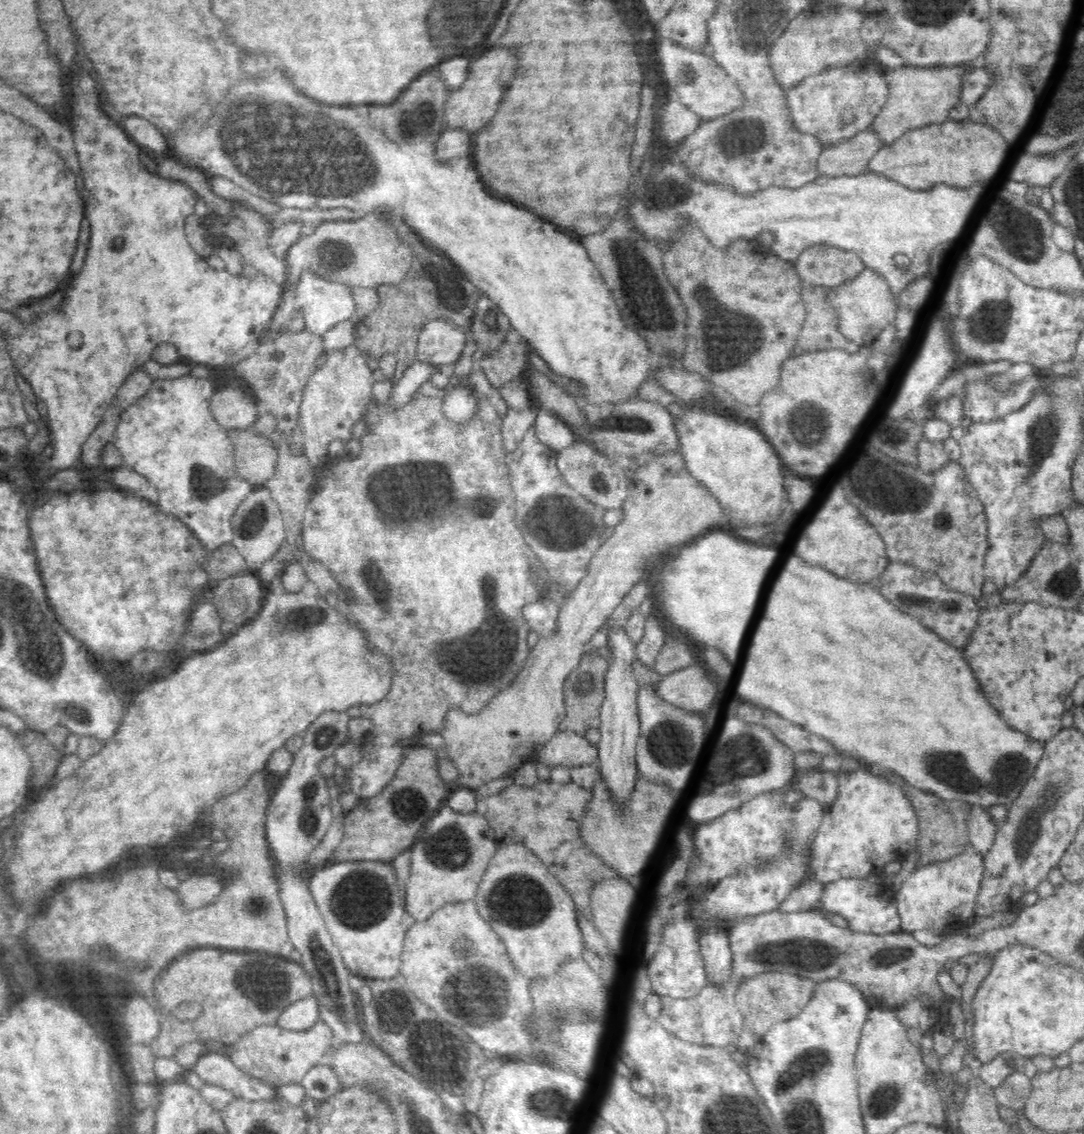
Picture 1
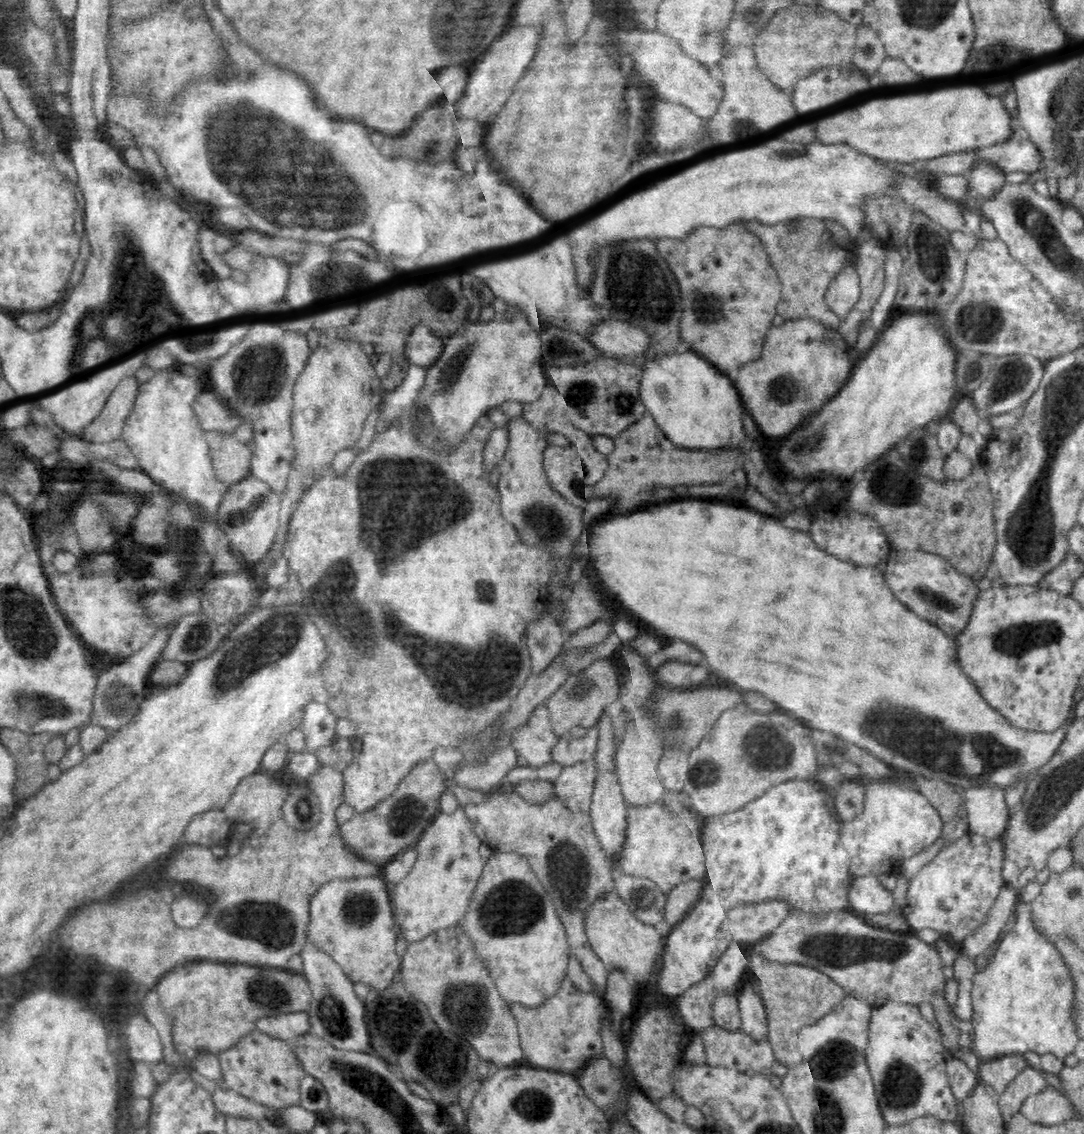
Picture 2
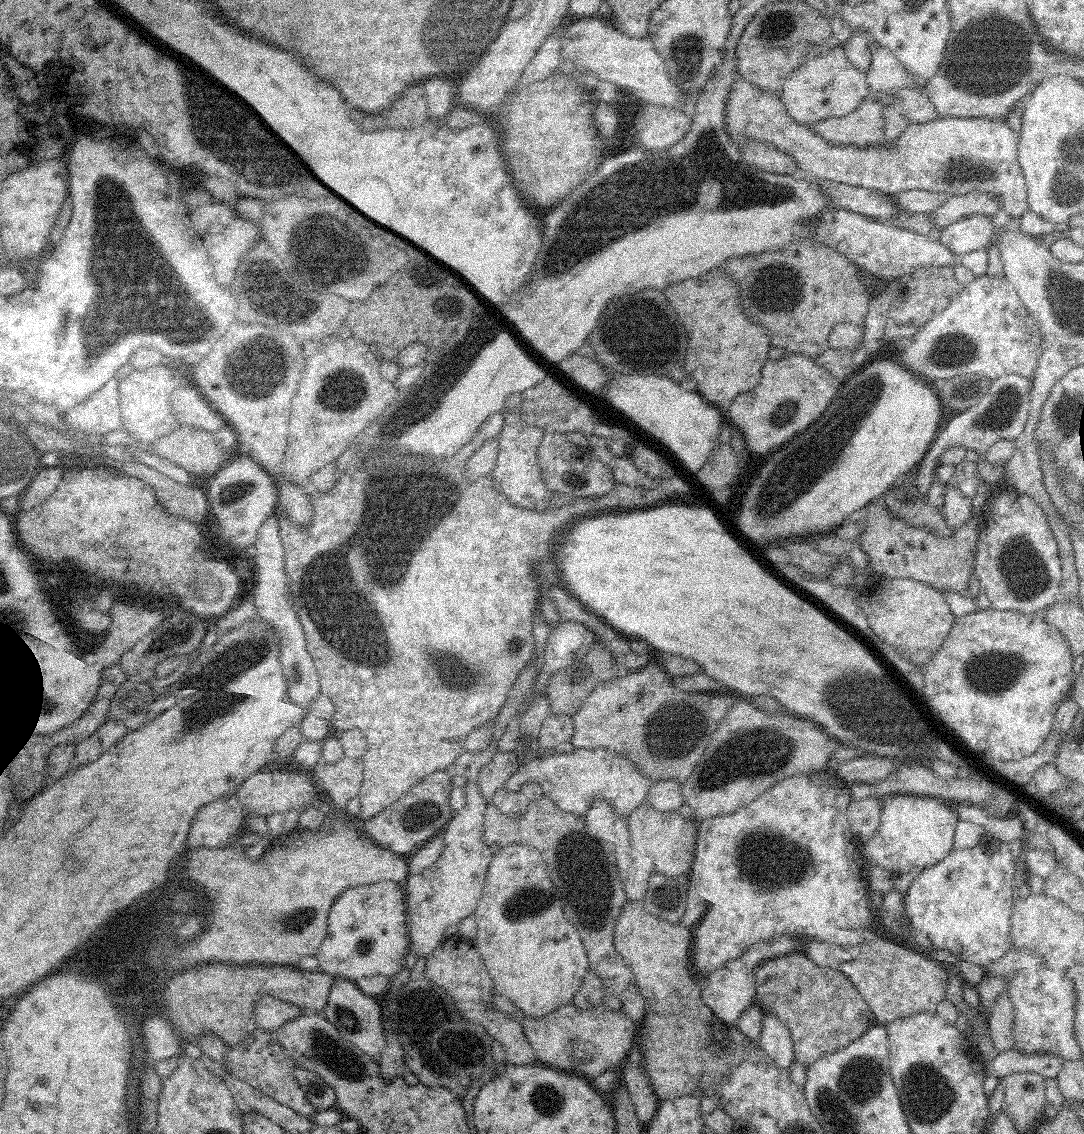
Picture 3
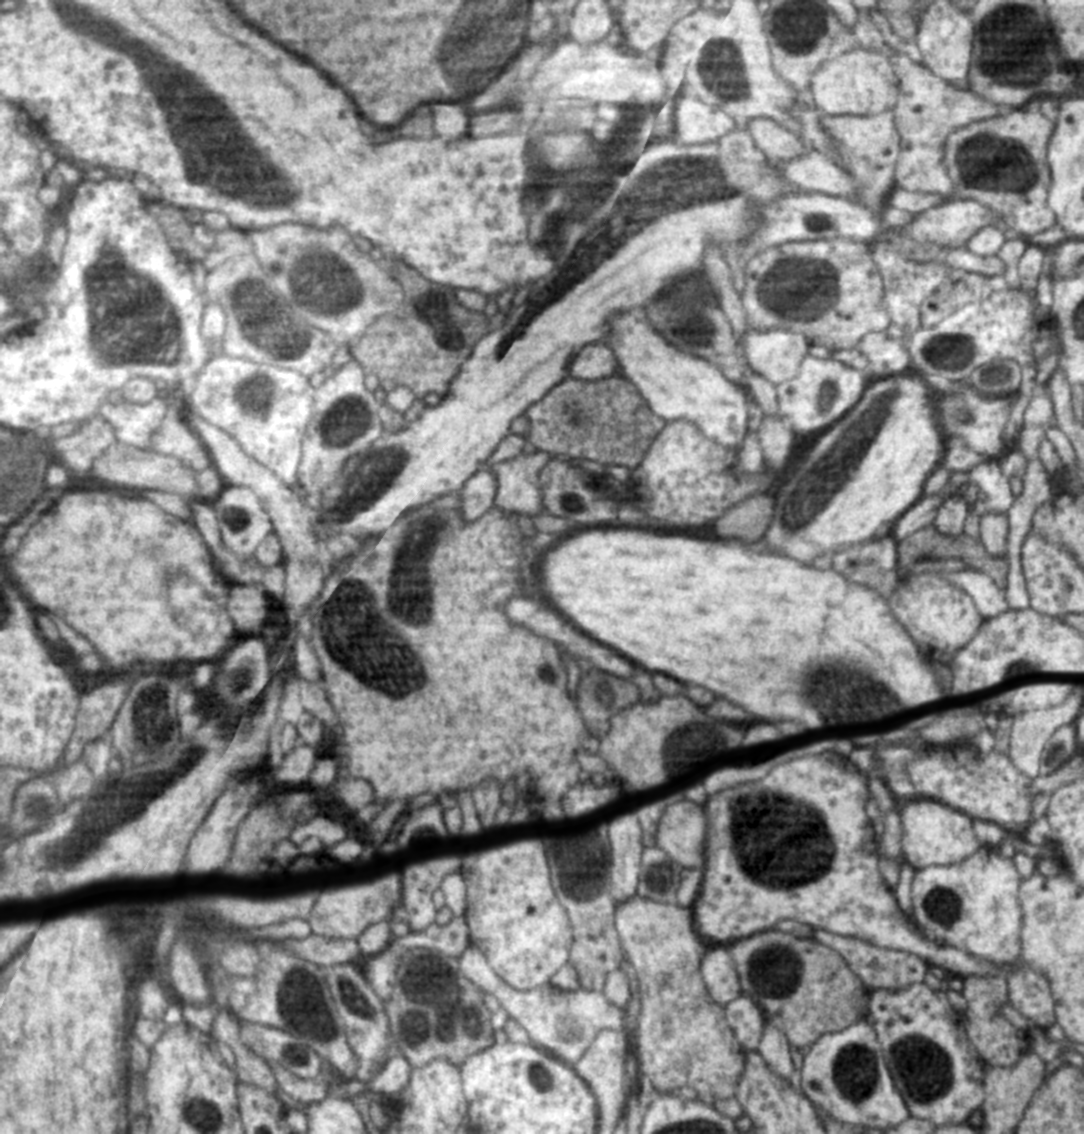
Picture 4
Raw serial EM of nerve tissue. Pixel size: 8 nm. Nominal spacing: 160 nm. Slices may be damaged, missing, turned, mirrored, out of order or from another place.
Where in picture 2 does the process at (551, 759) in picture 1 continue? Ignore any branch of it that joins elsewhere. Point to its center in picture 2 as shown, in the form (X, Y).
(571, 751)

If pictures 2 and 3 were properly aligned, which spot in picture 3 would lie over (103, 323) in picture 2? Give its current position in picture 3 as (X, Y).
(88, 288)

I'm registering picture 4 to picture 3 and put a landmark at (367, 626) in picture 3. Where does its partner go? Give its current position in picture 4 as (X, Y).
(385, 641)

